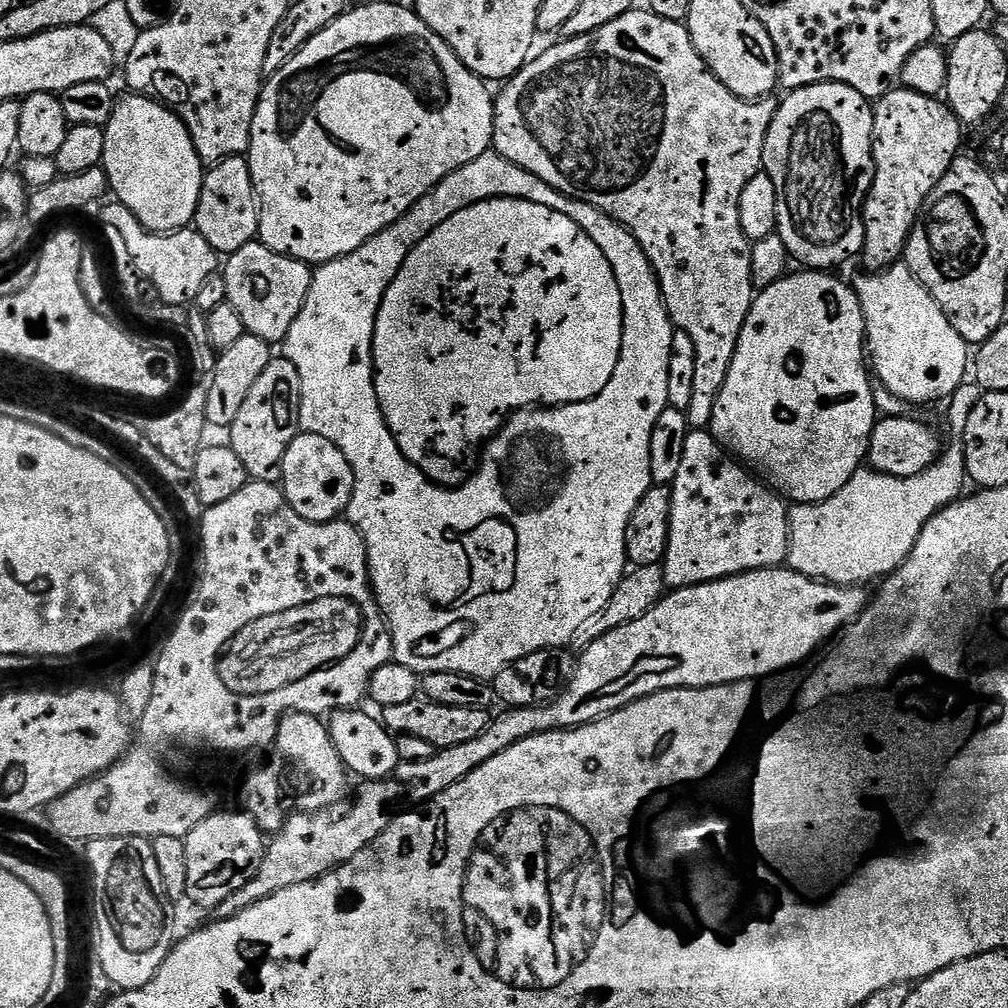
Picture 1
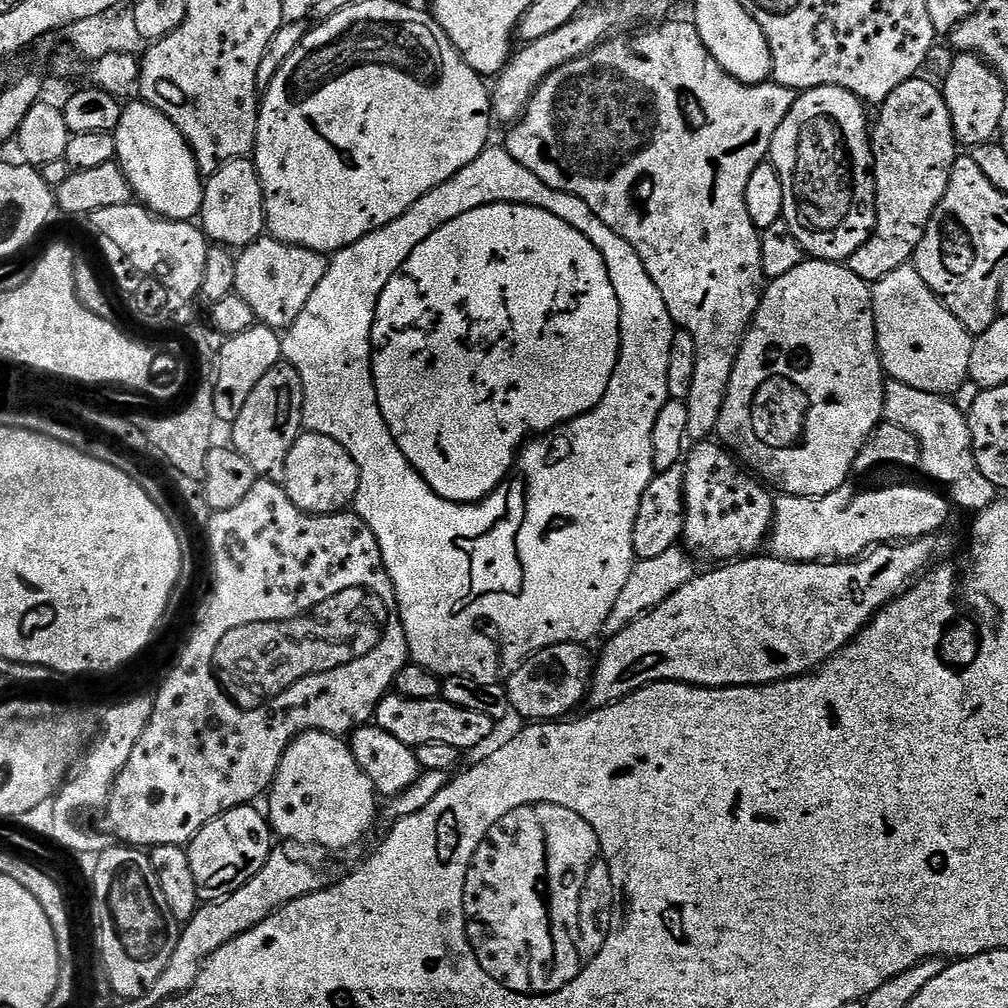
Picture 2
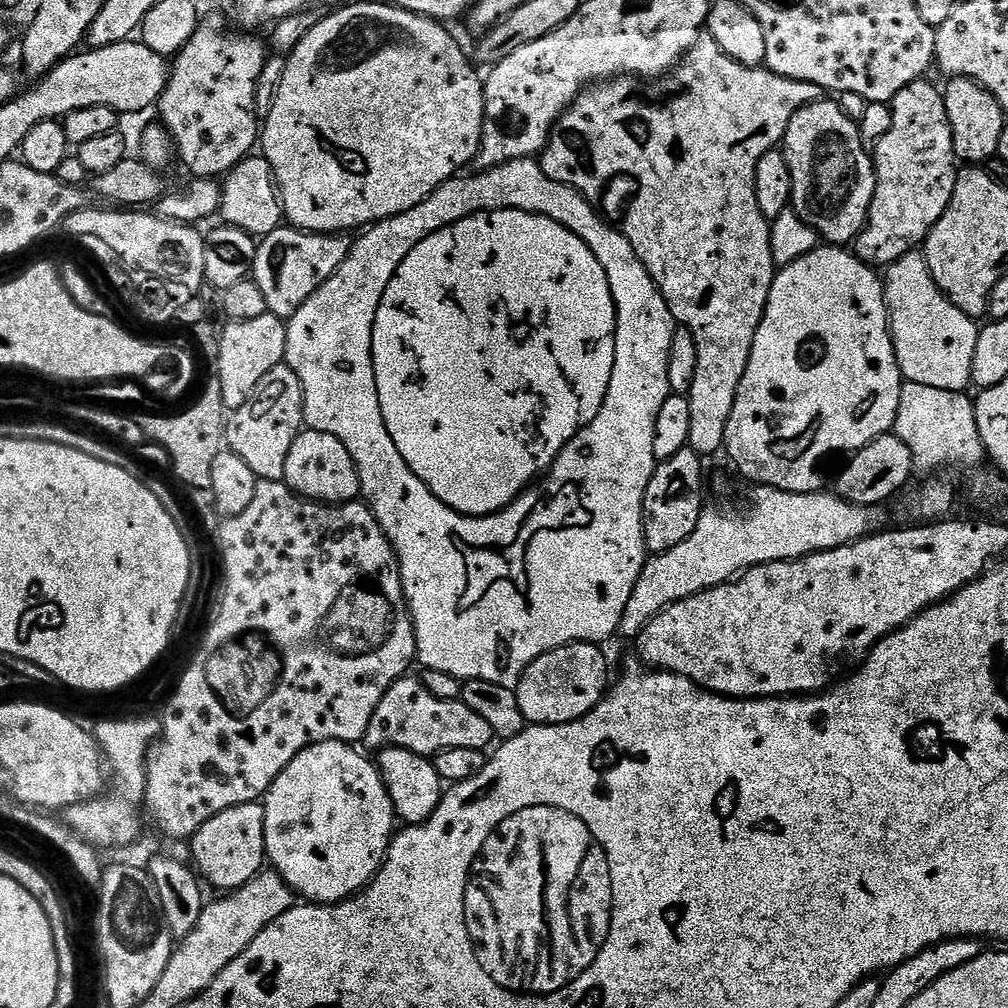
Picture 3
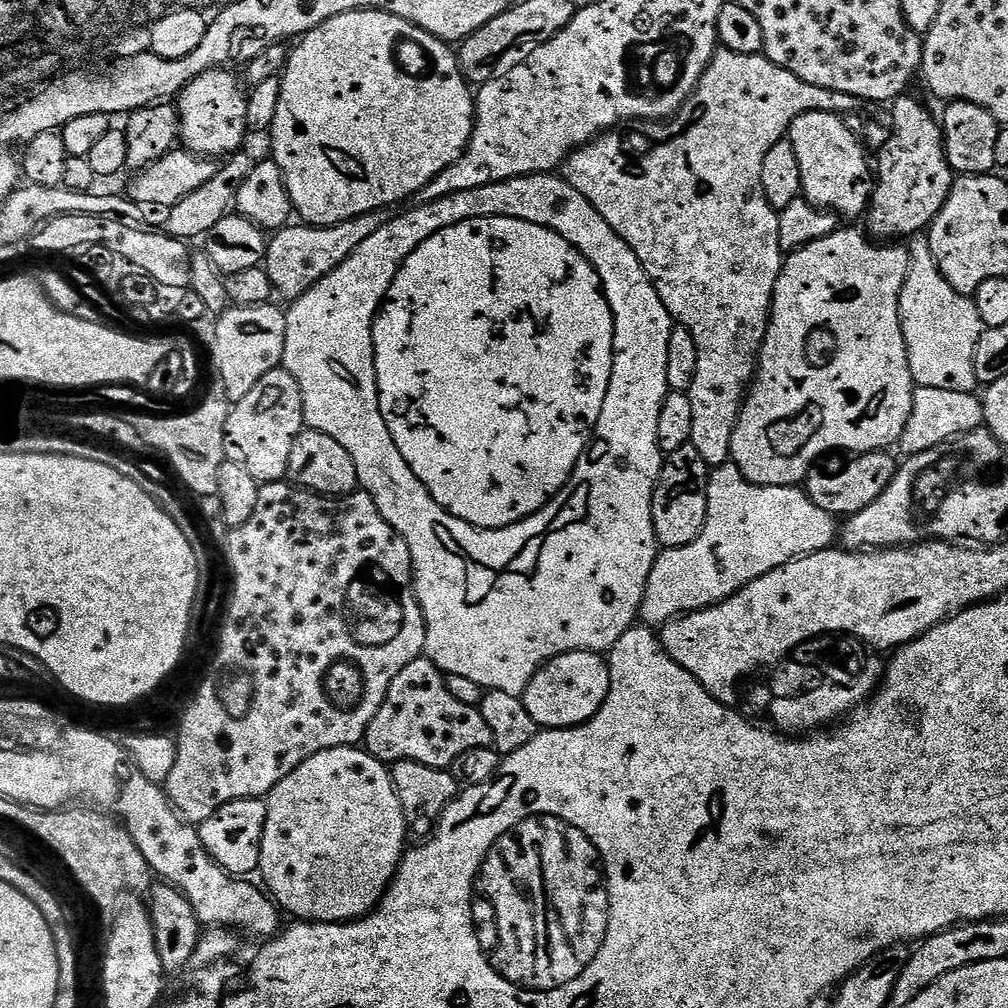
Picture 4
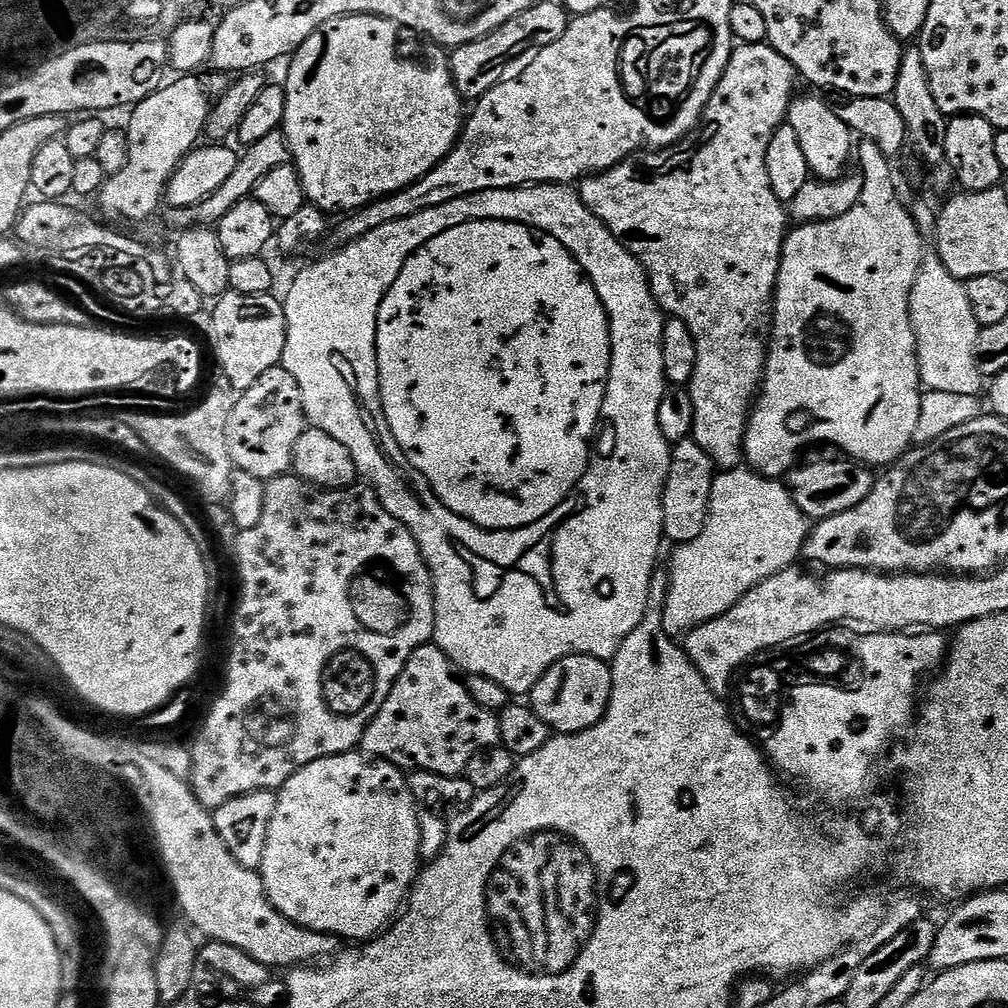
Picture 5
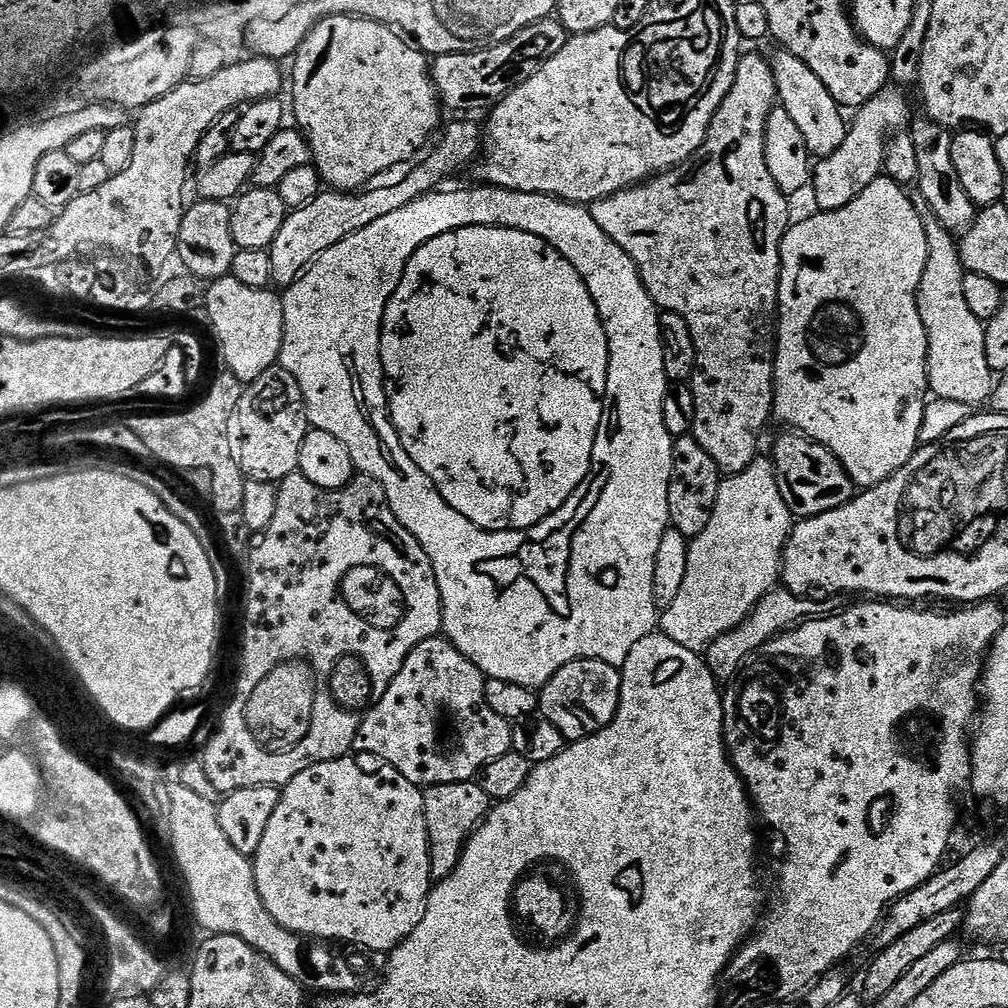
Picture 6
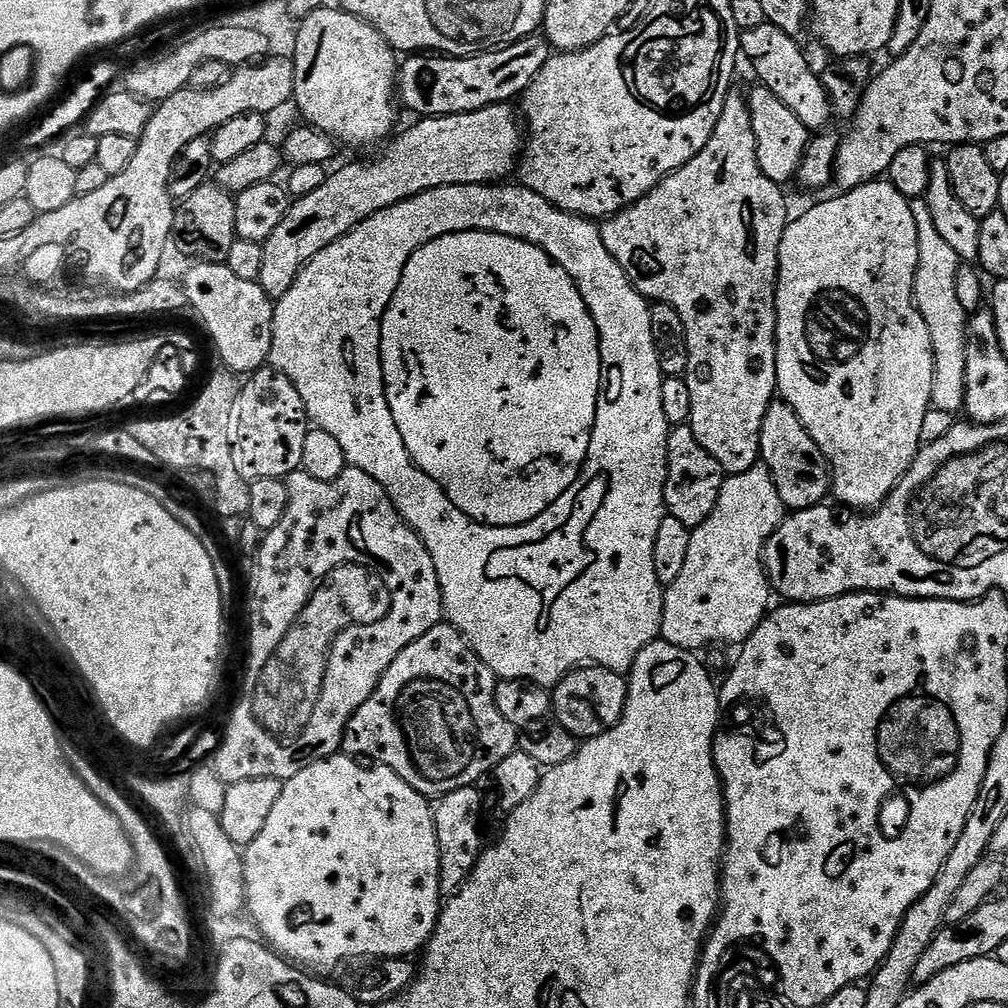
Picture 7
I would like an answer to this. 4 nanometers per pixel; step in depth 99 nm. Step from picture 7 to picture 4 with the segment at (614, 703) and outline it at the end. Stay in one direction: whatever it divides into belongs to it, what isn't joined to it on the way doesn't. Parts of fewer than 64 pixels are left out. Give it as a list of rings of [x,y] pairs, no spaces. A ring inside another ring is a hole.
[[[563,652],[541,666],[530,678],[522,697],[530,718],[544,730],[549,728],[577,728],[585,724],[606,702],[610,690],[608,661],[598,652]]]

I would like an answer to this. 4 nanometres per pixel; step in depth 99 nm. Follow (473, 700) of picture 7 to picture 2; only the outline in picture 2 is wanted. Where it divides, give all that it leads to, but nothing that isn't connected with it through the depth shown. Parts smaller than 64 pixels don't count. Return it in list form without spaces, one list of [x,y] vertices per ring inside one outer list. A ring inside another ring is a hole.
[[[395,694],[380,699],[374,724],[375,727],[386,730],[386,734],[398,738],[398,742],[406,742],[406,746],[410,746],[413,750],[430,742],[442,742],[445,746],[454,746],[461,750],[476,748],[491,738],[494,728],[494,721],[486,718],[486,714],[478,714],[474,710],[462,710],[443,698],[419,700]]]

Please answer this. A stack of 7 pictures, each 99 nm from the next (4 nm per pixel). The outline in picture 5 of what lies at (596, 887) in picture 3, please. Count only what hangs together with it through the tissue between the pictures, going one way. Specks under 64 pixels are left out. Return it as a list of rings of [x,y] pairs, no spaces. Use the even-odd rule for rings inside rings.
[[[538,832],[534,836],[528,836],[525,840],[519,840],[509,852],[500,860],[499,868],[488,883],[488,919],[492,925],[492,934],[501,952],[517,968],[523,968],[533,974],[547,974],[556,976],[564,972],[580,956],[580,952],[588,944],[589,938],[596,931],[596,917],[598,915],[598,897],[596,894],[596,871],[590,862],[590,858],[580,849],[579,844],[569,840],[567,836],[561,836],[558,832]]]

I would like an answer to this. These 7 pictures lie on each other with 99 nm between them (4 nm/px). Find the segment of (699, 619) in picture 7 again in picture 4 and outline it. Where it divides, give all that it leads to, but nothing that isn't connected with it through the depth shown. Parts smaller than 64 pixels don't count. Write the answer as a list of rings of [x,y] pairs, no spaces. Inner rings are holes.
[[[731,462],[719,464],[716,468],[711,469],[708,474],[708,509],[706,510],[706,526],[702,530],[702,534],[698,534],[698,538],[694,538],[694,542],[690,542],[686,546],[665,548],[657,555],[654,566],[650,570],[650,578],[646,578],[646,592],[642,598],[639,619],[648,626],[663,626],[668,621],[675,620],[677,616],[685,616],[688,612],[697,612],[703,608],[708,608],[711,604],[717,604],[726,598],[730,598],[734,592],[738,592],[750,582],[754,582],[754,578],[762,578],[762,574],[766,574],[770,570],[796,559],[798,556],[808,556],[812,552],[821,552],[824,548],[833,547],[837,536],[837,517],[832,516],[826,510],[822,510],[822,506],[814,506],[814,502],[808,497],[808,493],[803,487],[758,486],[757,484],[751,484],[740,473],[736,464]]]

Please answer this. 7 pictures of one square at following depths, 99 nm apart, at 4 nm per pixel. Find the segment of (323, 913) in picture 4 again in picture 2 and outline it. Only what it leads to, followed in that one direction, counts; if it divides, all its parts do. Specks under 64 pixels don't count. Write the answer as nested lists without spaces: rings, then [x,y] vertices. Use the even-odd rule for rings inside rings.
[[[302,732],[296,739],[288,744],[286,754],[282,758],[282,762],[276,771],[276,777],[272,780],[272,786],[267,793],[268,808],[266,807],[266,815],[268,822],[272,826],[272,831],[277,837],[280,836],[284,840],[293,840],[296,844],[317,844],[320,848],[329,848],[330,851],[336,852],[339,848],[352,848],[368,831],[372,828],[372,823],[376,820],[376,800],[378,801],[378,793],[374,785],[370,782],[370,778],[366,778],[366,774],[358,766],[358,762],[354,758],[351,747],[341,737],[332,736],[329,732]]]

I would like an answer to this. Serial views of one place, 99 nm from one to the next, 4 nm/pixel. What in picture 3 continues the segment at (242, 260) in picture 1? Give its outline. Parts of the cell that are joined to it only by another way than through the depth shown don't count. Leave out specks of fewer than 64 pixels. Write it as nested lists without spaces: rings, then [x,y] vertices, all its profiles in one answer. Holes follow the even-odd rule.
[[[281,226],[257,243],[250,278],[258,286],[262,298],[266,298],[269,312],[287,322],[304,305],[306,298],[342,266],[353,243],[353,237],[348,234],[317,234]]]

